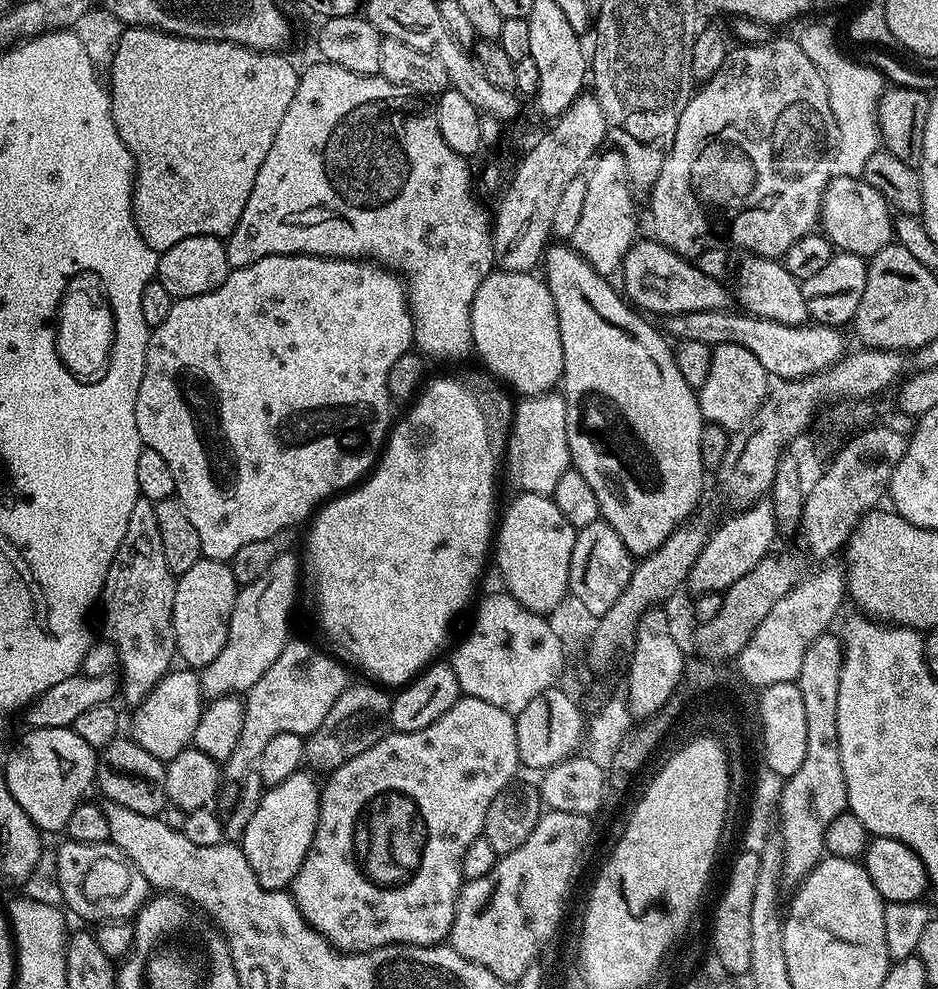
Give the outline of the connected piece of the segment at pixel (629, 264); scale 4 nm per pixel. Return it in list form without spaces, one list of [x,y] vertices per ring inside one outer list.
[[[655,238],[637,239],[625,254],[618,276],[624,279],[623,295],[644,314],[661,312],[661,317],[667,318],[678,312],[694,310],[723,312],[730,304],[729,289],[727,292],[721,281],[710,278],[710,274],[702,274],[702,270],[698,270],[691,259],[671,252]]]

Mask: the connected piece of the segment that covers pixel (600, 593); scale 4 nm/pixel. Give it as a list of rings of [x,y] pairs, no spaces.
[[[603,518],[590,522],[590,526],[579,529],[574,542],[574,554],[570,554],[570,578],[568,586],[571,595],[587,605],[587,609],[599,618],[614,606],[615,600],[622,595],[622,590],[632,577],[634,557],[629,552],[626,542],[618,538],[618,530],[610,526]]]

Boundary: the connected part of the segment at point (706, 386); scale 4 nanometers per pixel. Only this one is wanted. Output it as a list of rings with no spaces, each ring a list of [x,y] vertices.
[[[718,344],[712,348],[708,373],[698,390],[700,409],[705,421],[729,430],[741,428],[762,406],[770,387],[770,377],[762,362],[742,346]]]

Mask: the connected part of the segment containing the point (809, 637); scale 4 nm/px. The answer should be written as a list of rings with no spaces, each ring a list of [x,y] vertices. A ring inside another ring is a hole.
[[[828,564],[817,570],[813,576],[805,575],[778,602],[774,602],[770,614],[762,618],[762,626],[754,630],[750,642],[734,658],[734,665],[740,676],[753,689],[763,690],[778,682],[799,681],[802,658],[814,638],[833,627],[832,619],[846,603],[846,572],[843,567]]]

